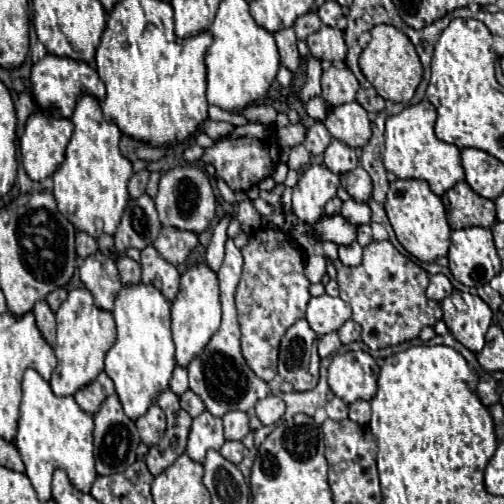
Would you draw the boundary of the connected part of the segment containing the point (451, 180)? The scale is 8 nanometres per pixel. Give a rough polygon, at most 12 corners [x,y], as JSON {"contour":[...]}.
{"contour":[[428,99],[388,117],[383,163],[436,195],[464,179]]}

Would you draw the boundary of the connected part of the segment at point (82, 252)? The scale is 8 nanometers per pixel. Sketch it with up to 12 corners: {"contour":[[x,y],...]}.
{"contour":[[76,233],[76,253],[86,259],[98,251],[96,239]]}

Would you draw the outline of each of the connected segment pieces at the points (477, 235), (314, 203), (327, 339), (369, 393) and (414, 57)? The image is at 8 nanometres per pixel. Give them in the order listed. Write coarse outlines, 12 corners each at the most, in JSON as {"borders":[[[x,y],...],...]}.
{"borders":[[[452,231],[448,261],[466,287],[502,271],[492,231]],[[310,165],[292,195],[292,211],[314,223],[340,177]],[[338,333],[318,339],[320,357],[334,355],[342,343]],[[366,351],[338,353],[328,385],[346,403],[376,395],[378,363]],[[376,25],[360,69],[380,97],[404,105],[422,79],[412,41]]]}

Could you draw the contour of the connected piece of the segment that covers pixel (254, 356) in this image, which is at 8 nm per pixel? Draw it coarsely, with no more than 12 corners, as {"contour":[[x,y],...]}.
{"contour":[[264,227],[242,249],[242,355],[266,383],[306,313],[304,255]]}

